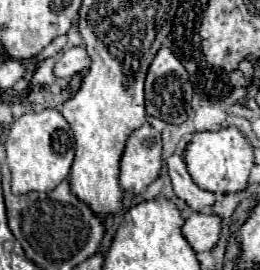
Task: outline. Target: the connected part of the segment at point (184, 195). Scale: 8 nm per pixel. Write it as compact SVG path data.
M174 153L168 159L168 173L170 173L176 197L182 199L190 207L192 213L204 213L216 203L216 195L214 193L200 189L192 181L192 177L190 177L190 173L186 169L186 163L184 163L184 159L178 153Z

